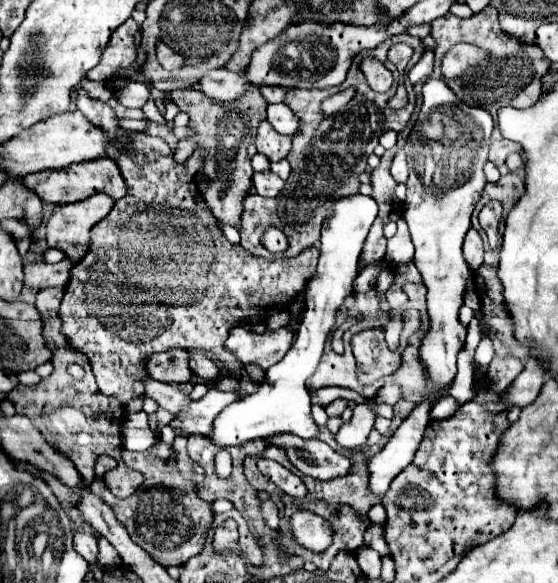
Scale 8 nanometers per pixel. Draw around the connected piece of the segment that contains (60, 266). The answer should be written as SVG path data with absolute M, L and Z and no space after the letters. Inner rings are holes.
M69 258L47 264L47 262L35 262L25 266L25 286L31 288L51 288L51 286L65 286L69 282L69 272L73 268L73 262Z

